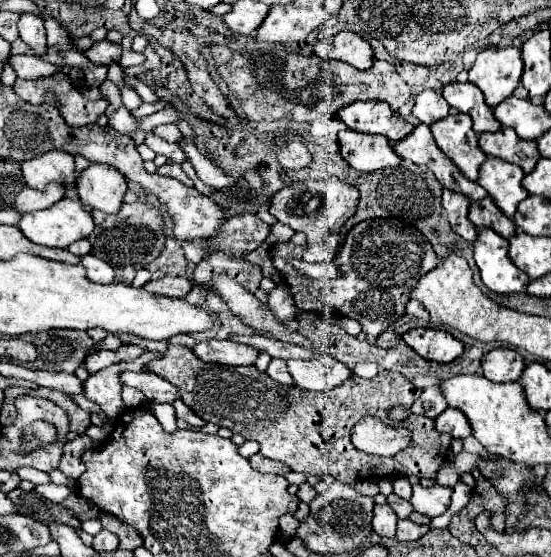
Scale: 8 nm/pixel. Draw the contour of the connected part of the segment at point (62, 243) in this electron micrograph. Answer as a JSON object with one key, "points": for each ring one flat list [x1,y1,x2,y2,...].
{"points":[[64,197,48,209,24,213,18,221,26,239,46,247,68,247,78,239,86,239,92,229,92,215,84,211,78,199]]}

